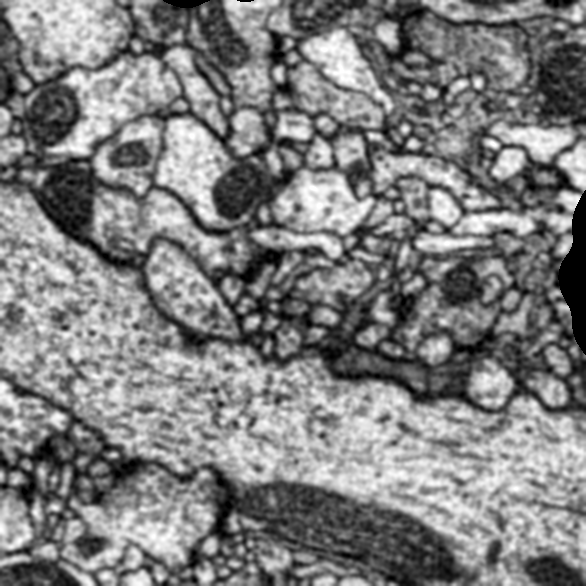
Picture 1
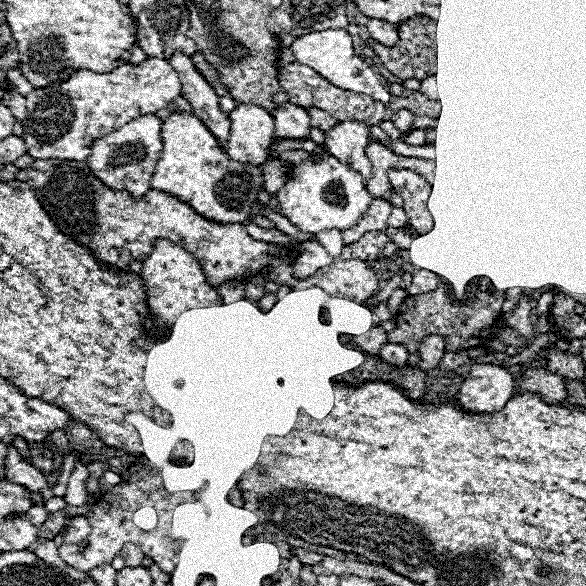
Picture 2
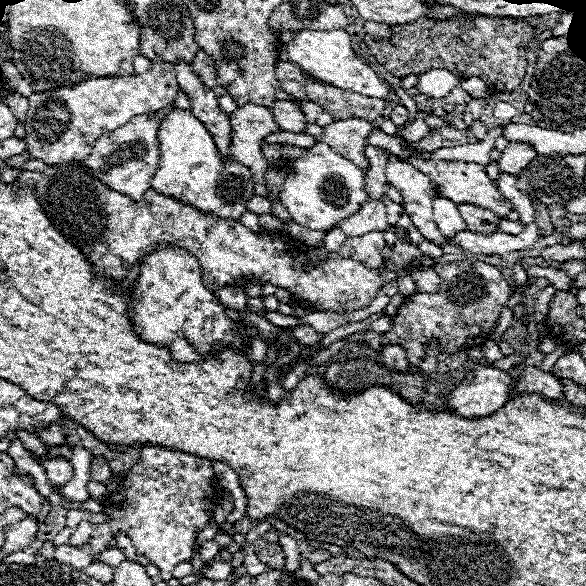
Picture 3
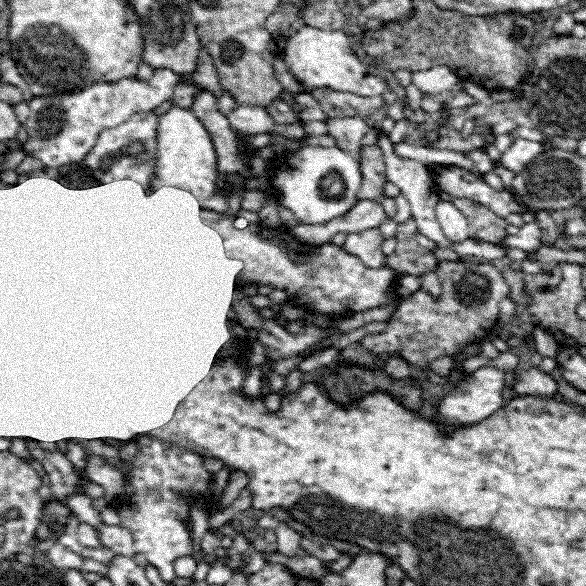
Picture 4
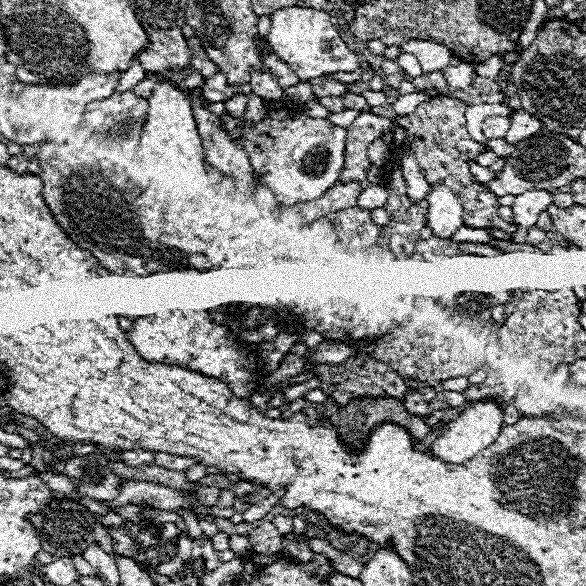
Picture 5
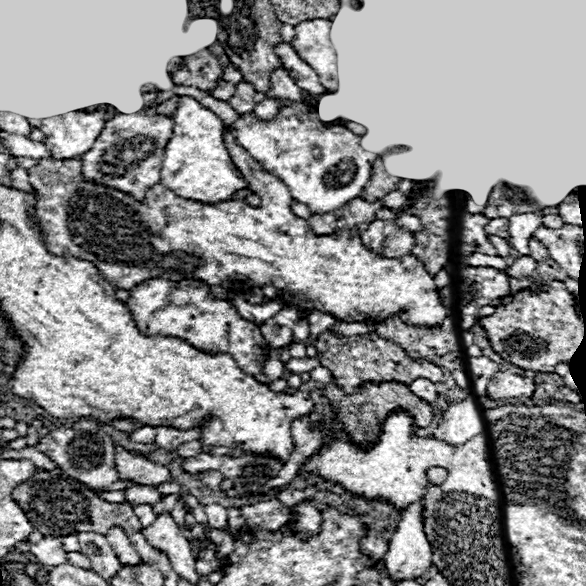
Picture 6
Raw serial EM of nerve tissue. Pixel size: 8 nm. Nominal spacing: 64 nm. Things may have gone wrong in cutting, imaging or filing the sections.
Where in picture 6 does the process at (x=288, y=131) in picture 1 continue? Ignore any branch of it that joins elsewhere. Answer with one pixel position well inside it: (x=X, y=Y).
(x=283, y=85)

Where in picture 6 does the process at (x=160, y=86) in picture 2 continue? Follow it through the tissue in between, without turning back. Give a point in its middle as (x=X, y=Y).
(x=70, y=133)

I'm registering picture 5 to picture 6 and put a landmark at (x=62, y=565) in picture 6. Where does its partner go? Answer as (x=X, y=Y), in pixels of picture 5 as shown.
(x=69, y=584)

